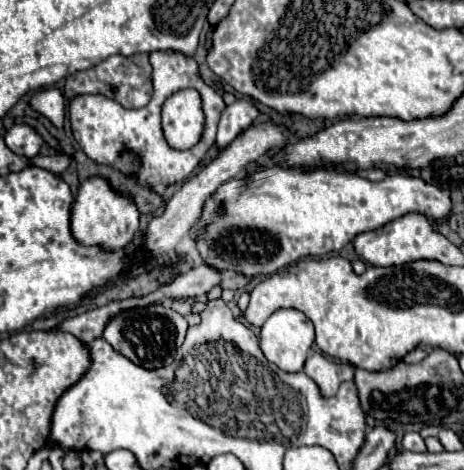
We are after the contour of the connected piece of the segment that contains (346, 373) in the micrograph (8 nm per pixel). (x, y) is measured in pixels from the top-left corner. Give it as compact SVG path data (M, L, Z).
M317 351L307 357L303 371L319 385L319 389L321 389L321 393L325 393L325 397L331 397L333 393L337 393L341 383L353 379L353 367L331 361Z

